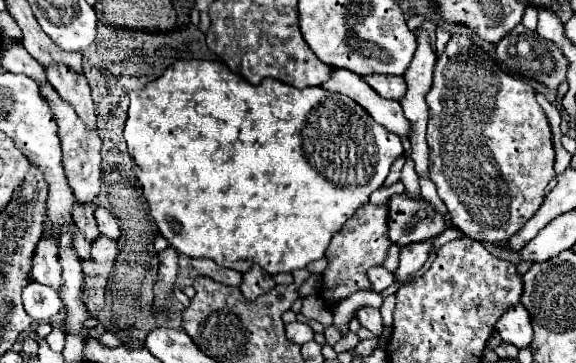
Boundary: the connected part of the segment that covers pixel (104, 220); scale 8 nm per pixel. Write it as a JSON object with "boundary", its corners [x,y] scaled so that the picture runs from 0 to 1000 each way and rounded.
{"boundary":[[[170,573],[167,579],[167,612],[170,612],[170,628],[181,650],[194,656],[194,661],[205,661],[208,656],[208,628],[201,617],[201,601],[184,579],[184,573]]]}

